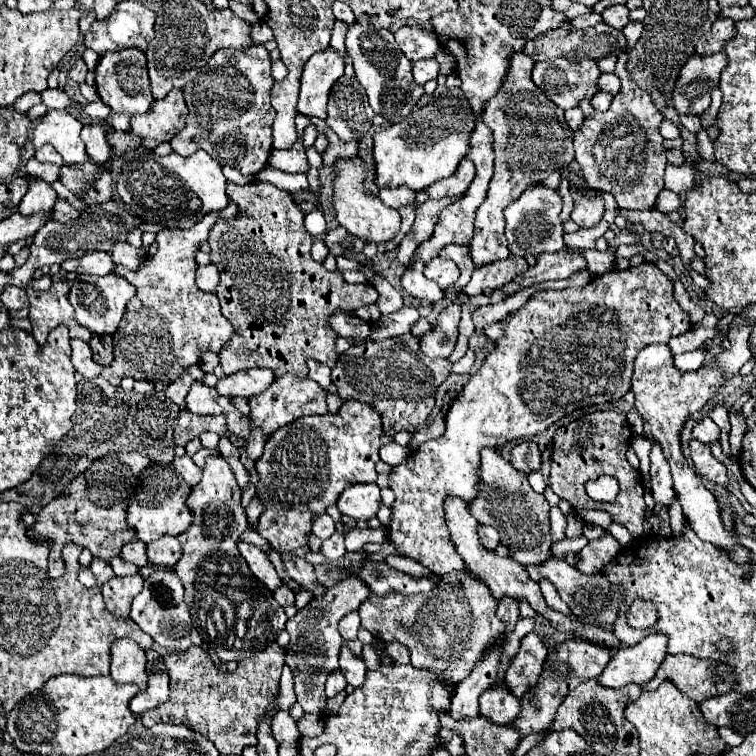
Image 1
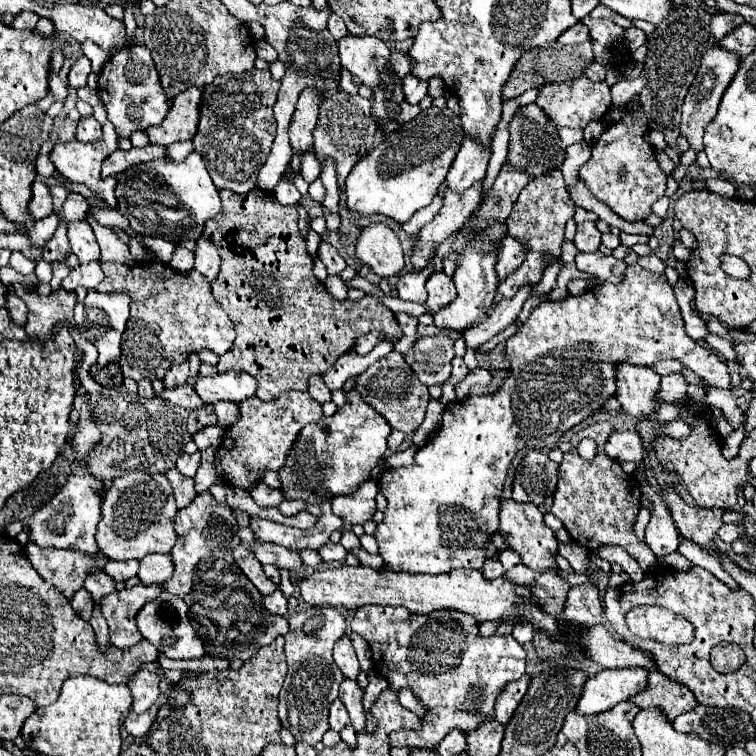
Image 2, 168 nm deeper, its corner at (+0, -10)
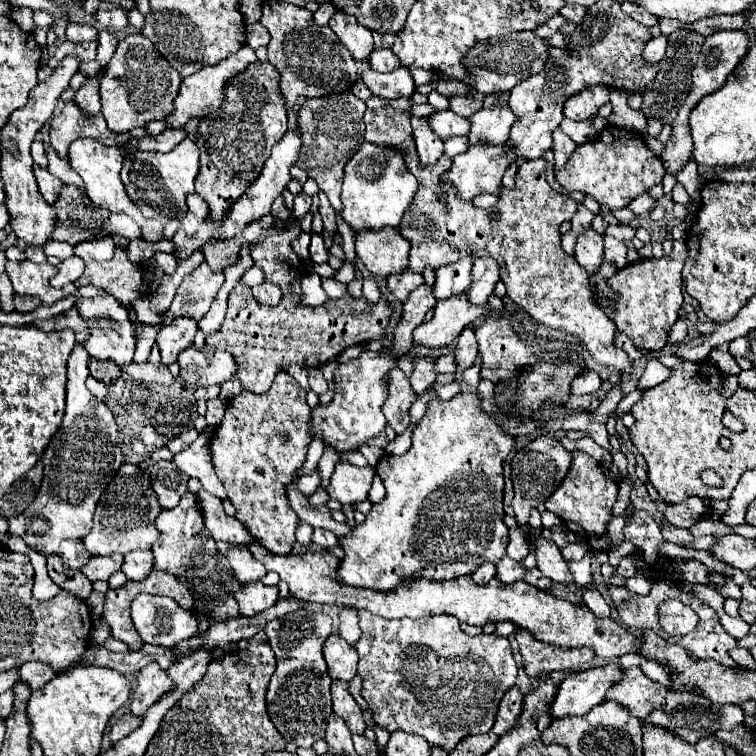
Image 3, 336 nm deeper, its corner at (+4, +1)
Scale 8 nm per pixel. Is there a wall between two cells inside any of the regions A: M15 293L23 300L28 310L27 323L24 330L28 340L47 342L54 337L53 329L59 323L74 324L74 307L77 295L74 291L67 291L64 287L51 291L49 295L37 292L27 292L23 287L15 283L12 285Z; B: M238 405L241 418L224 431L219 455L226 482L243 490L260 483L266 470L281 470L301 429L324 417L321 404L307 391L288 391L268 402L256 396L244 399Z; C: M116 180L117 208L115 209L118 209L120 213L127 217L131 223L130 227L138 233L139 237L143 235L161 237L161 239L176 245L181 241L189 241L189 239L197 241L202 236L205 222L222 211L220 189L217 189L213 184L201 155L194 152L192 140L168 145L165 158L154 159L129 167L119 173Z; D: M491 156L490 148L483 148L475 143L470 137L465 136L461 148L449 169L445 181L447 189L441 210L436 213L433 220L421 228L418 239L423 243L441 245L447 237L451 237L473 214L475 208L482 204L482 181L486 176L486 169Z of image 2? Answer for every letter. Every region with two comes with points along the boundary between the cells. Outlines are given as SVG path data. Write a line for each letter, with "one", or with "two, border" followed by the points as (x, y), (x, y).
A: one
B: one
C: two, border (193, 152), (179, 161), (165, 158)
D: two, border (481, 181), (478, 180), (459, 193), (446, 190)

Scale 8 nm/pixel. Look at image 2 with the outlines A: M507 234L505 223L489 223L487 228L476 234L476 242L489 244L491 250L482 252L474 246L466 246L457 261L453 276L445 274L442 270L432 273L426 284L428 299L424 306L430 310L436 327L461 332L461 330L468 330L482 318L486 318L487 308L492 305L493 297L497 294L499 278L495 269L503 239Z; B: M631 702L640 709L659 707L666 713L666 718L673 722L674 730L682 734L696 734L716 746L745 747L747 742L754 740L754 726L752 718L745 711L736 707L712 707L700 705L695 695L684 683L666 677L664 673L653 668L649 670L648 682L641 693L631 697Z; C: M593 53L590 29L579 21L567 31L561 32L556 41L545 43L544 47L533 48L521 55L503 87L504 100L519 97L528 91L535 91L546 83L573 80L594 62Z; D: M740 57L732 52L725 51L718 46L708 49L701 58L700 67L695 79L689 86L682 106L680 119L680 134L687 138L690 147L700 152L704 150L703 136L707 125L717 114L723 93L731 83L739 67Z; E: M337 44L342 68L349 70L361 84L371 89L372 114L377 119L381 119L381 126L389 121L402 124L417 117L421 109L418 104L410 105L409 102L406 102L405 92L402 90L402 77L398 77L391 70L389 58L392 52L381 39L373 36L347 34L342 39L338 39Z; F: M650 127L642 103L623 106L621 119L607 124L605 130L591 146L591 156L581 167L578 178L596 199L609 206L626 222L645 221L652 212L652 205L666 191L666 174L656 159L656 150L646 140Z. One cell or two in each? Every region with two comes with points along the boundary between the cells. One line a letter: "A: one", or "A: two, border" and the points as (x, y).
A: two, border (452, 276), (456, 295), (451, 302), (432, 314)
B: two, border (698, 704), (679, 714), (673, 721)
C: two, border (556, 40), (561, 43), (578, 43), (591, 40)
D: one
E: one
F: one

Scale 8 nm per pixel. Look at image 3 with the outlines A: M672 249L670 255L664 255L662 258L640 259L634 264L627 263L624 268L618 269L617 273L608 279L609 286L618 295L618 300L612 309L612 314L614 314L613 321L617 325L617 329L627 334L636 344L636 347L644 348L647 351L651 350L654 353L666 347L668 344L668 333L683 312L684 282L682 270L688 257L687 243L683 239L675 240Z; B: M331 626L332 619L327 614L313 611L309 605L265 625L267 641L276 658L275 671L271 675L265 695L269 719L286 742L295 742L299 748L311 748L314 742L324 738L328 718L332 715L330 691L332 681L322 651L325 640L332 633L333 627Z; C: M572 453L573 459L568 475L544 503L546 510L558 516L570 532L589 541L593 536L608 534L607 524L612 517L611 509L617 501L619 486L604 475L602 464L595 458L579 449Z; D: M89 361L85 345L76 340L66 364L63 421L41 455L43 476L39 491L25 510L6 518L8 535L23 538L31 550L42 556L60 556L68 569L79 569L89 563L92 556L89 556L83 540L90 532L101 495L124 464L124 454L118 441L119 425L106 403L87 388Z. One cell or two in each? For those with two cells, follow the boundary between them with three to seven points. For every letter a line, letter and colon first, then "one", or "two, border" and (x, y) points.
A: one
B: one
C: one
D: one

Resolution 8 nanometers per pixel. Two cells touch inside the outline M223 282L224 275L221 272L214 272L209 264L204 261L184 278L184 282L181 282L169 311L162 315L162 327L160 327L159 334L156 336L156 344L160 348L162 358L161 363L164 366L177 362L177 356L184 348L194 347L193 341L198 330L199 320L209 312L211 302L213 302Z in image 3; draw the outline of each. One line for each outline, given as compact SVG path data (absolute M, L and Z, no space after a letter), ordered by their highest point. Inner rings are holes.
M203 261L184 278L184 282L181 282L169 311L162 315L162 325L182 316L188 316L199 323L199 320L209 312L211 302L223 282L224 275L221 272L214 272L209 264Z
M188 316L177 317L169 324L162 325L156 336L156 344L160 348L162 358L161 363L168 366L177 362L177 356L184 348L194 347L193 341L197 330L198 323Z

